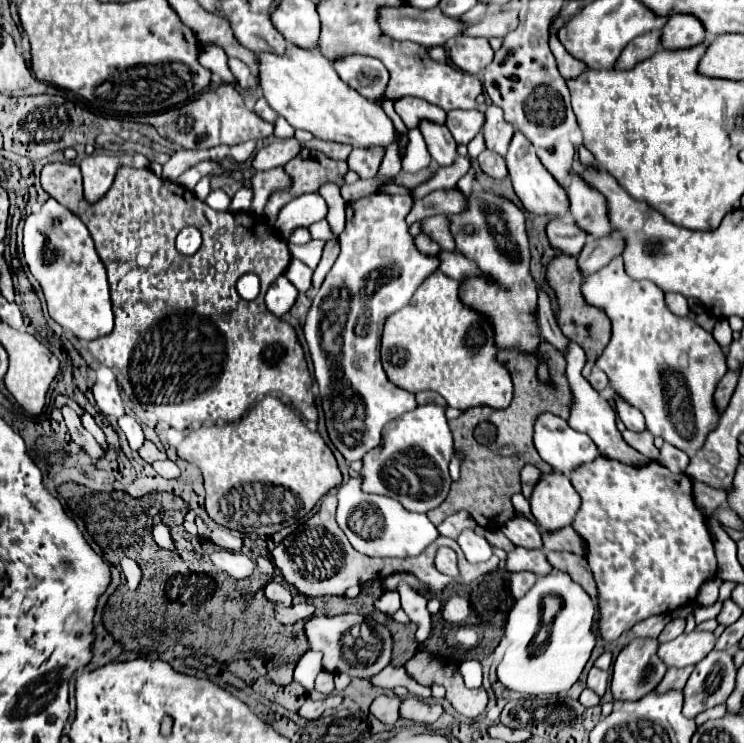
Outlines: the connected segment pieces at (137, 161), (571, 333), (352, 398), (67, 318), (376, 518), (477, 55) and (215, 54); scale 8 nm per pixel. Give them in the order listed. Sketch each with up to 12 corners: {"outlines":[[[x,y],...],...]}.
{"outlines":[[[142,154],[86,156],[80,164],[84,196],[96,202],[120,164],[148,167]],[[556,256],[546,280],[556,322],[586,352],[582,374],[610,340],[610,320],[580,296],[576,258]],[[412,198],[346,204],[304,324],[328,436],[348,462],[416,408],[386,378],[386,318],[436,256]],[[48,198],[24,254],[54,322],[112,332],[106,268],[88,228]],[[338,488],[336,522],[366,556],[418,556],[438,530],[396,498]],[[458,36],[448,50],[462,72],[478,74],[492,62],[486,38]],[[202,44],[200,64],[226,84],[238,84],[220,46]]]}

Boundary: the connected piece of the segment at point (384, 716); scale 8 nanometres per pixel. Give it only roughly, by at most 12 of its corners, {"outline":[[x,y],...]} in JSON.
{"outline":[[378,696],[370,712],[388,726],[400,720],[400,698]]}

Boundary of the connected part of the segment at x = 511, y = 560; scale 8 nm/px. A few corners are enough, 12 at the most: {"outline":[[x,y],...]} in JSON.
{"outline":[[514,548],[506,556],[508,572],[546,576],[552,566],[542,550]]}

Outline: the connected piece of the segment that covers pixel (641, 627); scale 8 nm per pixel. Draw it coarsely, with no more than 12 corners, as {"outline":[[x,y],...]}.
{"outline":[[660,614],[636,624],[630,634],[657,638],[669,622]]}

